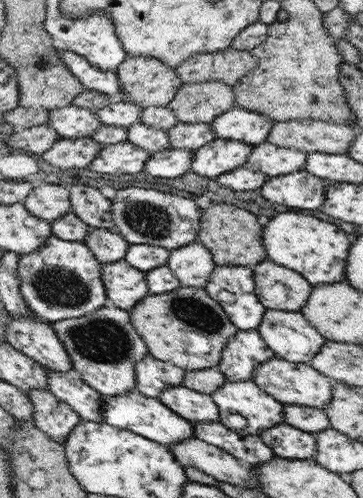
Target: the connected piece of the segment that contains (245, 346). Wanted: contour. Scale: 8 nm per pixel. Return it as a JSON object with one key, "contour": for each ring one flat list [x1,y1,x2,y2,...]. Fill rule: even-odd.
{"contour":[[238,330,237,335,225,346,216,368,225,375,225,381,253,381,255,369,275,357,278,355,262,339,260,331]]}

